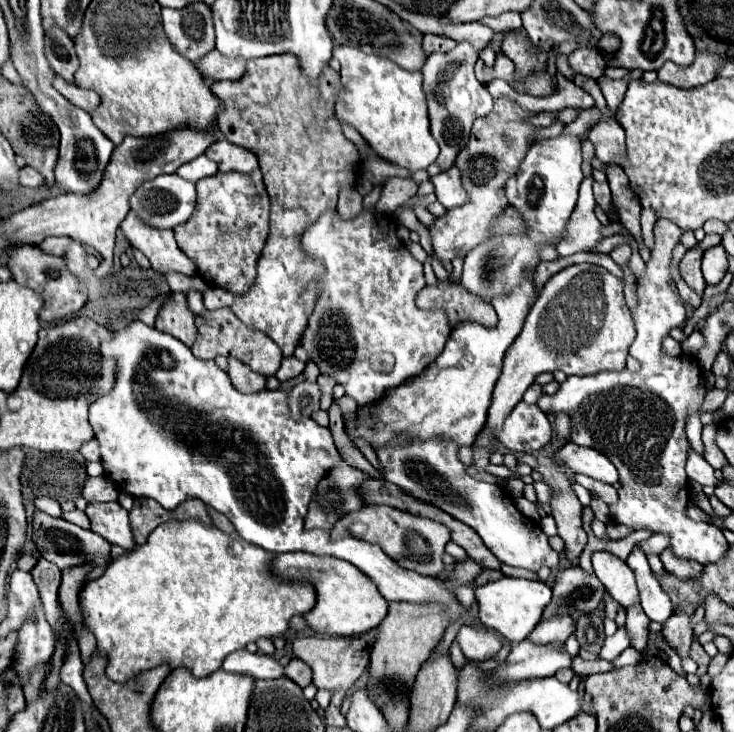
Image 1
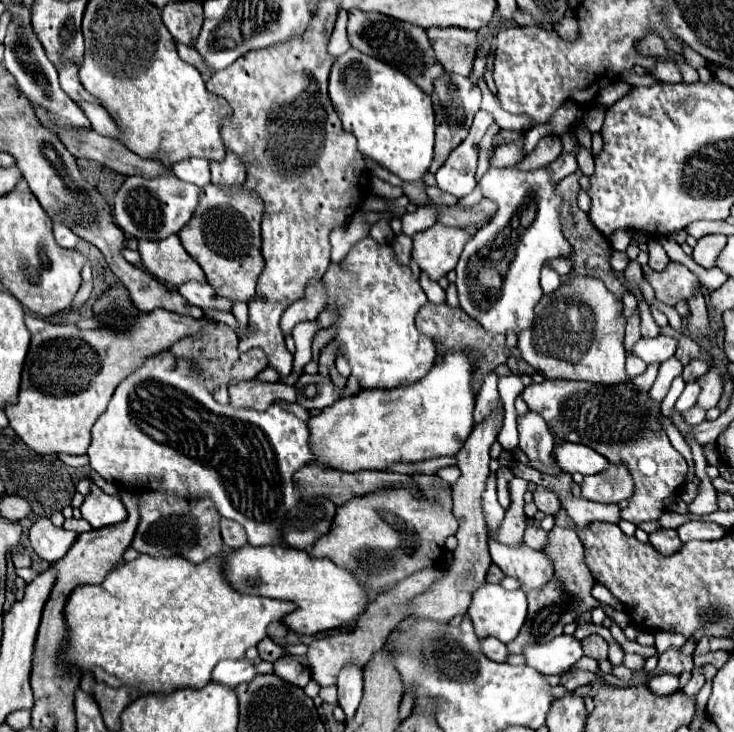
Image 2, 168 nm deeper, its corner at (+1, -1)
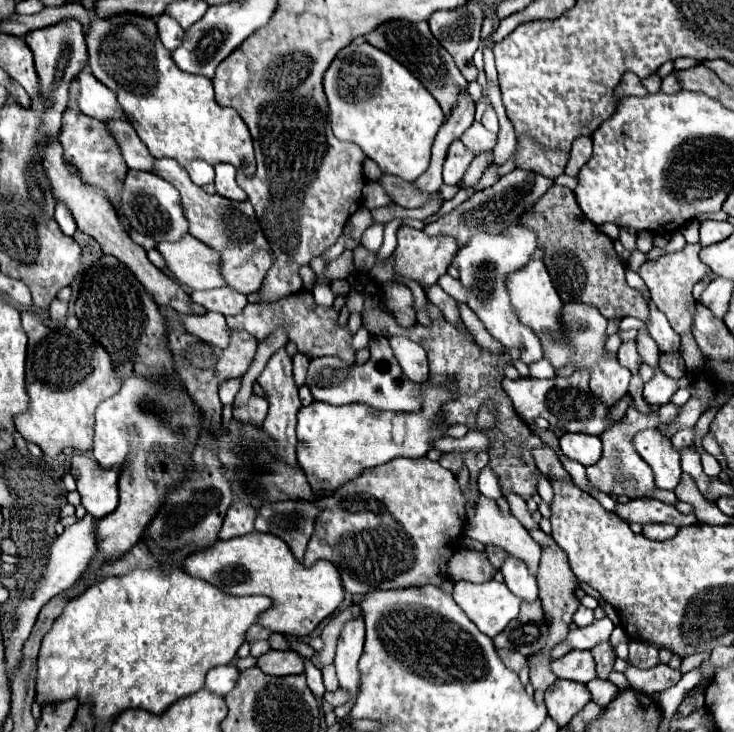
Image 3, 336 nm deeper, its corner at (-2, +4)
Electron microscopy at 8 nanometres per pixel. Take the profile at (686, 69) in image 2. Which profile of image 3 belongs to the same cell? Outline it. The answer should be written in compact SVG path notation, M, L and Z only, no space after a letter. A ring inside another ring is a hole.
M672 72L668 78L662 80L662 88L666 94L672 94L672 92L680 92L682 90L682 84L680 84L680 78L676 72Z

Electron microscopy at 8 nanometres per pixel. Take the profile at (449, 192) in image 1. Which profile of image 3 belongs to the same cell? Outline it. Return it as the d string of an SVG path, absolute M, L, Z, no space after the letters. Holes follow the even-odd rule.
M460 140L452 142L452 146L448 148L446 162L444 162L444 184L458 186L472 160L474 160L472 150L468 150Z

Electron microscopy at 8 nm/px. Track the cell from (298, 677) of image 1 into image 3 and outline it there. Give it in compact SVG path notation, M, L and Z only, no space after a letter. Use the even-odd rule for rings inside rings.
M270 650L258 658L258 668L272 676L290 676L304 672L304 660L292 650Z

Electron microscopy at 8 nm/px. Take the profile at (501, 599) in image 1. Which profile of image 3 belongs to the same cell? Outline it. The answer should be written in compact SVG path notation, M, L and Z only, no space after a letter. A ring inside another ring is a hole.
M488 580L482 584L456 582L452 598L480 632L494 638L520 612L520 598L508 590L504 582Z

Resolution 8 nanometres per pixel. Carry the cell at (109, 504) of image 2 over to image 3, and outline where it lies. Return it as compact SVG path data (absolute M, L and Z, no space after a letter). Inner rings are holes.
M72 456L70 460L72 474L82 496L82 506L94 518L104 518L114 512L118 498L118 470L104 470L96 466L96 460L90 456Z

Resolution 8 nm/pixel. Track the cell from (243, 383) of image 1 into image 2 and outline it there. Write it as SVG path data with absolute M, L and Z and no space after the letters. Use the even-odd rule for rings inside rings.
M243 381L229 387L229 397L233 407L249 407L255 411L265 411L273 401L285 399L295 401L295 387L277 383L261 383L261 381Z

